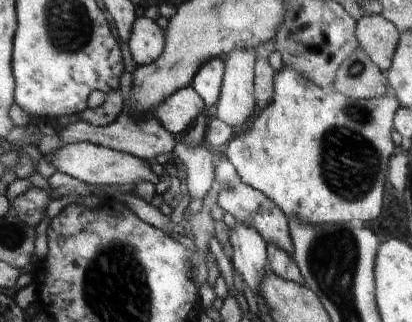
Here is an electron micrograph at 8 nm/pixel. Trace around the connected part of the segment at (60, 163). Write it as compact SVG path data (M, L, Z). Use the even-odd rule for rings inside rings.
M88 142L63 145L56 151L52 162L57 171L67 173L70 177L88 185L132 185L132 183L144 181L157 185L165 176L165 174L158 175L152 171L152 162Z

